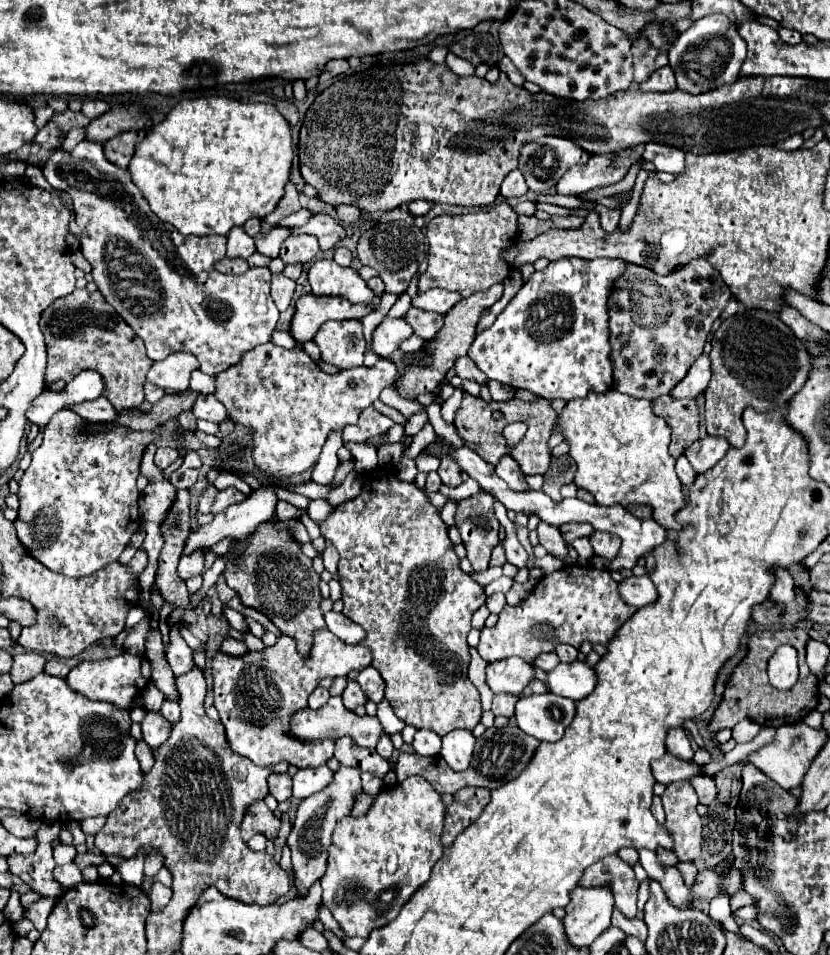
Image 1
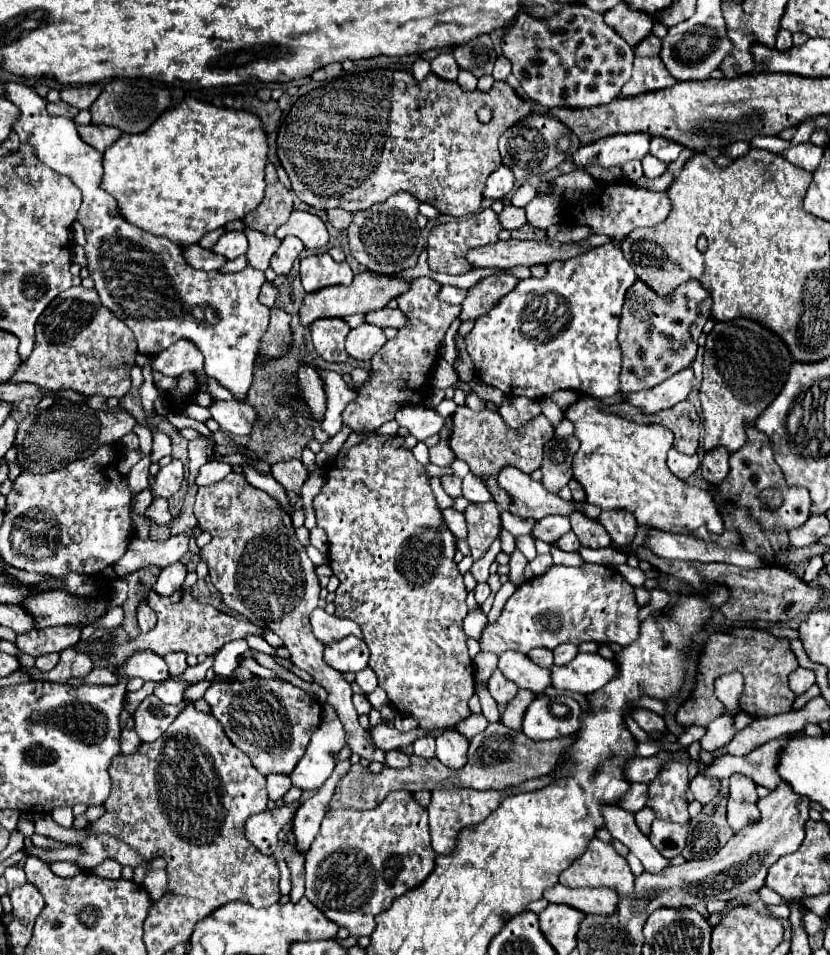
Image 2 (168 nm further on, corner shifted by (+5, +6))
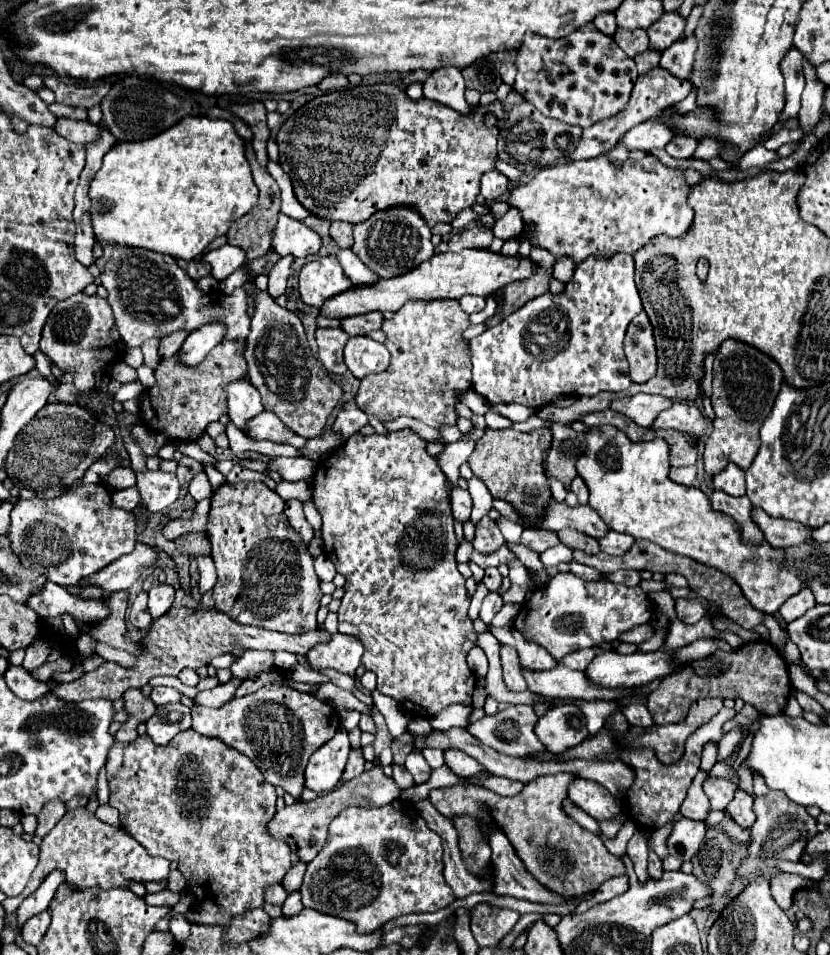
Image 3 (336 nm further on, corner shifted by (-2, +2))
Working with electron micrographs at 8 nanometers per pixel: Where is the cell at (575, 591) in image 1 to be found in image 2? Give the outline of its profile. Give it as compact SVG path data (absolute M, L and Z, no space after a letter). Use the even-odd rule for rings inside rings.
M555 564L545 574L523 582L515 590L499 620L487 624L479 644L483 652L495 654L503 654L505 650L527 654L537 646L555 650L565 642L579 646L589 640L629 646L639 636L637 614L635 590L615 568L601 564L583 564L579 568Z

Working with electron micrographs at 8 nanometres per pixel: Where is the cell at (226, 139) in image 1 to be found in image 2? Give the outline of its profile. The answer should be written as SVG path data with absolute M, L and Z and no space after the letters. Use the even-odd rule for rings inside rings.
M189 98L161 114L161 118L143 134L123 134L103 152L101 188L117 200L113 214L129 220L137 228L169 238L187 248L199 238L231 220L239 220L261 204L265 194L267 136L261 120L243 110L229 110Z

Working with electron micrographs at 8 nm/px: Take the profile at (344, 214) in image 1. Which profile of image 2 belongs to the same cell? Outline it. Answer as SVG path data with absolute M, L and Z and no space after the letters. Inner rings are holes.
M335 208L335 210L327 210L327 220L329 220L331 226L337 228L337 230L345 230L345 228L349 228L349 224L351 224L351 216L353 216L353 214L349 214L349 212L345 212L345 210L339 210L339 208Z

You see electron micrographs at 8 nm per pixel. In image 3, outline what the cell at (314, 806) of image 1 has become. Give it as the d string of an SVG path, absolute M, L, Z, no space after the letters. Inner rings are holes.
M296 890L296 892L292 892L292 894L286 898L286 902L282 904L282 914L284 914L284 916L294 916L294 914L298 914L302 908L304 908L304 906L302 906L302 896L300 896L300 892Z

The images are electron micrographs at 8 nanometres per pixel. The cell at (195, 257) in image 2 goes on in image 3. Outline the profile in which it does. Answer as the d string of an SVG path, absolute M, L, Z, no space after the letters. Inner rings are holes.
M190 260L186 264L186 272L192 276L192 278L204 278L210 274L210 266L204 262L204 260Z

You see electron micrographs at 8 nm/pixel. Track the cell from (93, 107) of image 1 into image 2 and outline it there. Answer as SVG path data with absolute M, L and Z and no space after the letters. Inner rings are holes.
M85 84L85 86L63 86L59 90L59 96L63 102L77 106L79 110L89 108L97 96L101 94L101 86L99 84Z

